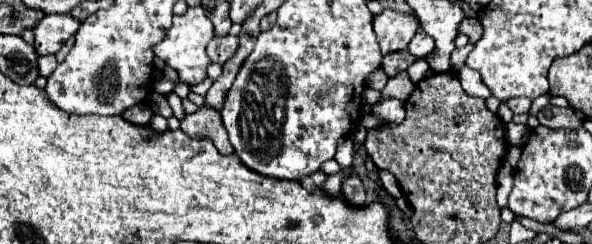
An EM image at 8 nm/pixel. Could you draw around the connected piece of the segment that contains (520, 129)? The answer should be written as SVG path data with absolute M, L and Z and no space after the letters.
M507 124L507 142L515 146L523 146L527 142L527 126L523 124Z

